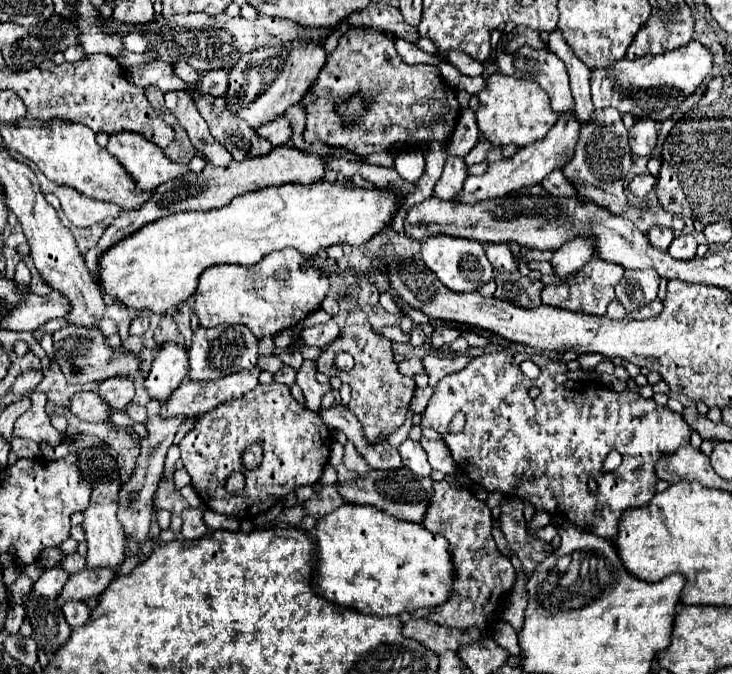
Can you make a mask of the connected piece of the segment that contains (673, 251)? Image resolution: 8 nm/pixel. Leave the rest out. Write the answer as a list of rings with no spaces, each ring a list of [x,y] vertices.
[[[677,236],[669,246],[669,254],[675,260],[691,260],[697,252],[697,240],[693,236]]]

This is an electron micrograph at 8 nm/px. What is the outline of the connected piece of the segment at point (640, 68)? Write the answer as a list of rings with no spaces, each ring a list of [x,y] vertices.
[[[691,40],[685,48],[675,48],[665,54],[649,54],[637,60],[621,60],[607,68],[591,72],[591,96],[595,108],[613,106],[621,114],[631,112],[635,118],[653,118],[655,122],[667,120],[695,90],[703,84],[713,70],[713,54],[707,46]]]

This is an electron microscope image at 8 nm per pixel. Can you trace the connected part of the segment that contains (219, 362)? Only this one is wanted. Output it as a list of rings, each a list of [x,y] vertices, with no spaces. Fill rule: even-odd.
[[[221,324],[217,328],[201,328],[197,326],[193,334],[193,344],[189,348],[189,378],[191,380],[217,380],[227,374],[249,370],[257,364],[259,340],[253,338],[253,332],[249,328],[243,328],[243,324]]]

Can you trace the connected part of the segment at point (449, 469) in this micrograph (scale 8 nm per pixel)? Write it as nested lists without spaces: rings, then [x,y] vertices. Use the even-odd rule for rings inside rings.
[[[421,438],[421,446],[425,448],[433,470],[441,470],[445,474],[455,474],[455,460],[451,458],[451,452],[445,448],[445,444],[441,440],[433,442],[427,438]]]

